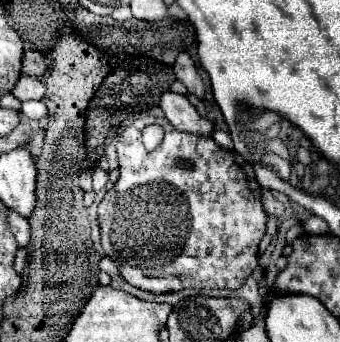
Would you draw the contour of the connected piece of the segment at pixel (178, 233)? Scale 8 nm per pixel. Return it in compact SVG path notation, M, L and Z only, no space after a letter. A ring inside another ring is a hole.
M143 118L129 124L119 136L117 158L119 180L113 190L109 190L101 200L97 214L101 228L101 246L105 254L115 260L121 276L131 286L153 294L167 294L185 288L241 288L247 276L257 268L257 248L261 238L265 236L267 220L267 214L261 206L261 188L253 176L253 166L245 162L235 150L223 150L219 144L215 144L213 138L189 136L187 132L183 134L175 130L165 118ZM147 124L161 124L165 128L165 140L153 154L147 152L141 142L141 130ZM175 158L189 160L193 164L193 170L183 172L175 164ZM169 200L177 204L177 208L175 218L171 218L169 214L169 220L165 220L161 210L165 202L169 204ZM157 262L165 268L165 276L147 276L149 268L153 268Z

